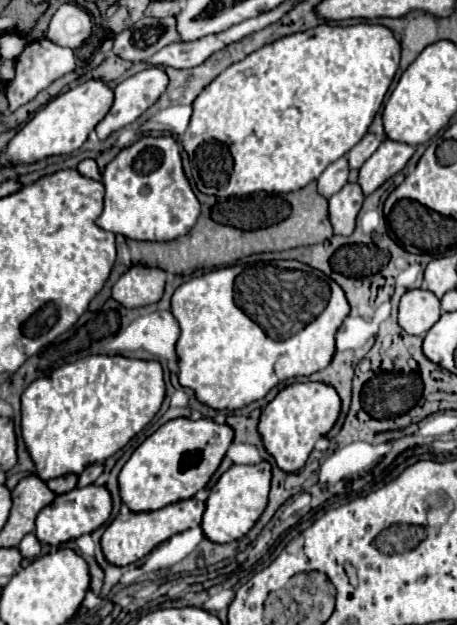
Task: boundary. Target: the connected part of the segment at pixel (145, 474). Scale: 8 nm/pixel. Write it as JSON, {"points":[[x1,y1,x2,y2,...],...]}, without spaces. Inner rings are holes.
{"points":[[172,419,168,423,164,423,156,433,152,433,128,459,128,463,124,465,124,469,118,475,118,483,120,483,120,495,122,501,132,509,132,511,154,511,160,507,166,507,170,503,176,503,180,499,190,499,196,495,196,491,200,491,202,487,206,487,206,483,212,479,212,475,216,473,222,457,226,455,230,443,234,439,234,429,226,423,214,423,212,419]]}

